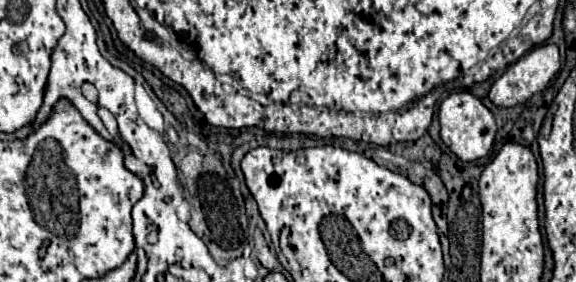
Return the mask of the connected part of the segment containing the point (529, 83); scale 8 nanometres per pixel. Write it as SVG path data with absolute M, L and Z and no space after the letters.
M545 44L517 62L513 62L489 90L489 98L497 106L517 106L547 88L559 70L559 50L555 44Z

